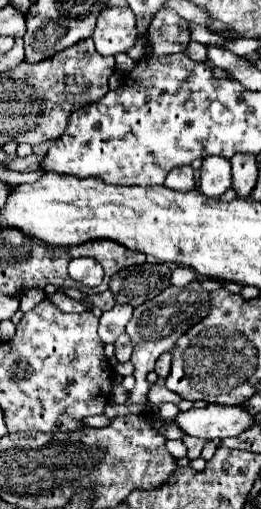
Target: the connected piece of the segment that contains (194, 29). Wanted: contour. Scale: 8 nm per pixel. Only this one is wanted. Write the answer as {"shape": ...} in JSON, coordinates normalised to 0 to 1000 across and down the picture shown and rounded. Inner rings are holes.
{"shape":[[[720,43],[720,59],[736,63],[736,79],[774,83],[782,90],[789,90],[789,83],[805,83],[805,79],[820,79],[820,86],[843,86],[843,83],[851,83],[851,75],[835,75],[828,67],[812,67],[812,63],[805,63],[789,51],[774,51],[774,47]]]}

